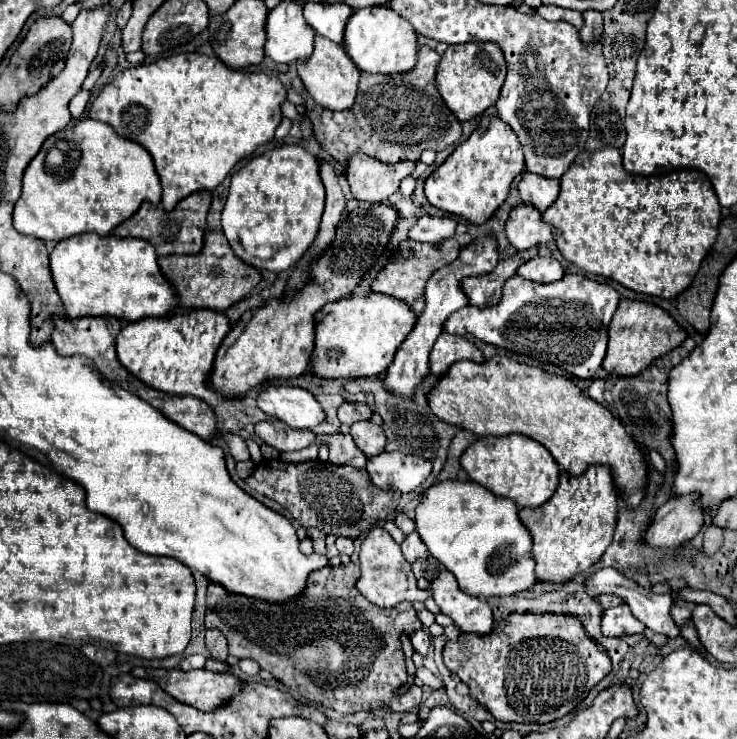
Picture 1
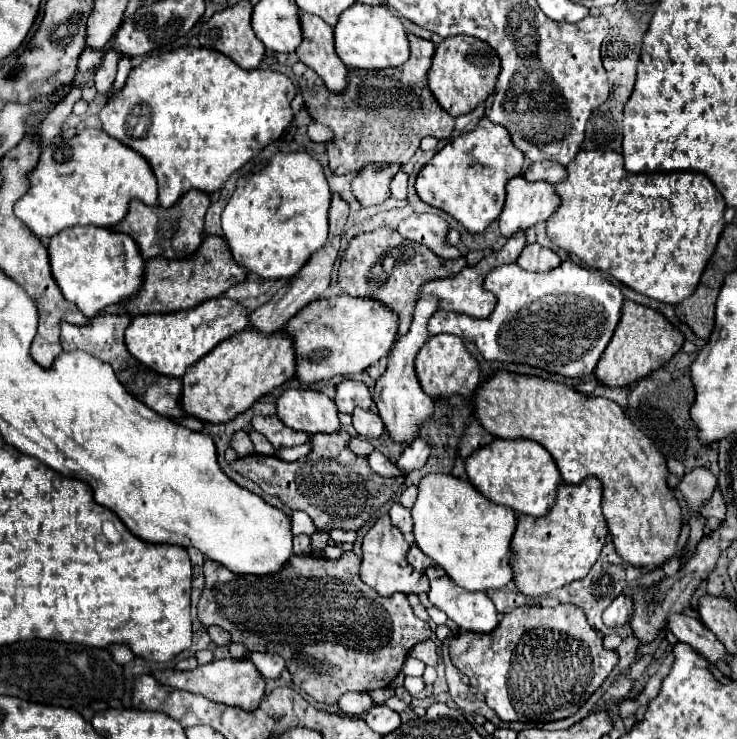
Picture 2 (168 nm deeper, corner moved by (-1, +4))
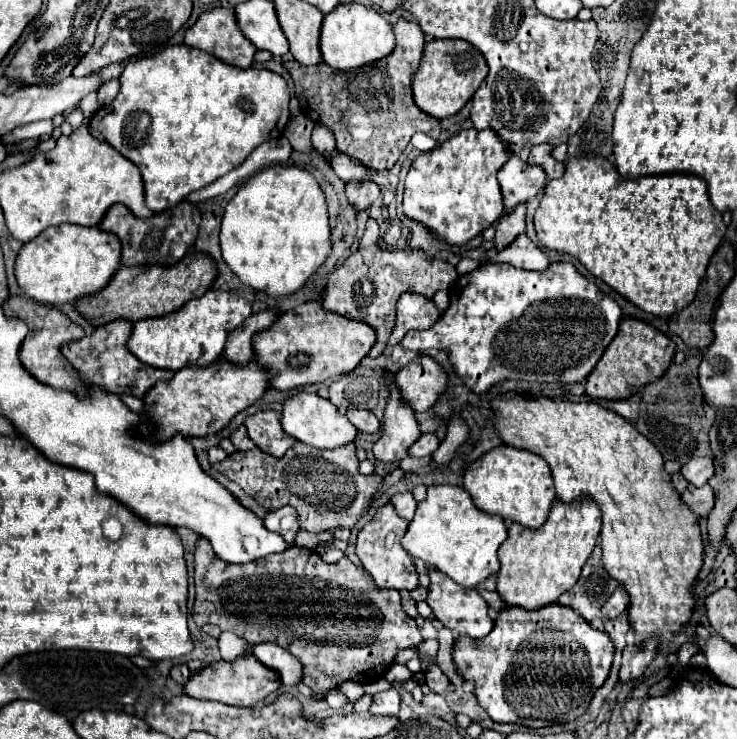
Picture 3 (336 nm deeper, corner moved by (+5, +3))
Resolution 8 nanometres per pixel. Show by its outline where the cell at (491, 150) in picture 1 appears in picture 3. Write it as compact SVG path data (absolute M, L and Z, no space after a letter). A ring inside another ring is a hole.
M466 129L414 159L404 187L404 215L422 223L450 245L462 245L494 225L502 211L502 191L496 179L510 151L492 129Z

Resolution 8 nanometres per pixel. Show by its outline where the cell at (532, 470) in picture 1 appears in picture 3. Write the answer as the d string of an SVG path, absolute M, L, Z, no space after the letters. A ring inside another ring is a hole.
M510 445L490 449L486 455L474 461L464 473L464 489L470 493L480 511L498 515L506 523L520 523L528 529L538 529L544 525L550 507L556 501L548 463L530 451L512 449Z

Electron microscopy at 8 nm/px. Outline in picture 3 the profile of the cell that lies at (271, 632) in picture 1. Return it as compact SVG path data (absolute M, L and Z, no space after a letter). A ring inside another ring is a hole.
M200 537L196 547L196 601L192 617L198 627L212 623L222 631L232 631L244 637L250 645L258 643L278 643L298 657L304 665L304 683L316 693L314 699L324 699L324 695L338 687L346 679L358 683L376 681L392 665L400 649L408 649L422 641L420 629L412 617L408 617L400 605L400 593L396 589L380 589L372 583L372 577L356 567L348 557L338 563L324 563L320 555L312 549L290 547L284 553L268 555L264 559L230 565L216 557L208 539Z

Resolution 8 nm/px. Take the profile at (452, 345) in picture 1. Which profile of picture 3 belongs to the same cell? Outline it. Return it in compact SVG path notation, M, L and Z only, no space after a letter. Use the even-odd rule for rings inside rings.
M416 357L394 375L402 401L416 413L428 411L446 391L446 373L432 357Z

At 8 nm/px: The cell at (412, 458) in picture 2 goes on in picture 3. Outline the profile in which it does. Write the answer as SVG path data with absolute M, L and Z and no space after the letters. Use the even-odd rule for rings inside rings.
M422 433L420 439L410 447L410 455L414 455L414 457L432 455L438 449L438 445L440 445L440 441L438 441L436 433Z

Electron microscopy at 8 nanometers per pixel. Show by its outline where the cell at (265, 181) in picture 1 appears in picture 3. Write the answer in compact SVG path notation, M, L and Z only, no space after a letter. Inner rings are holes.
M274 165L264 171L258 171L246 181L246 185L240 187L240 191L228 203L222 217L220 247L222 259L244 285L256 291L264 291L268 297L274 299L296 293L318 271L318 267L328 259L332 251L328 209L320 185L310 173L298 167Z

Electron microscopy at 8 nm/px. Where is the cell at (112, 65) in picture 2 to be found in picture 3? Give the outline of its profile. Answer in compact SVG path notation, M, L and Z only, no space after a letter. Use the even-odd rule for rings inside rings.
M90 93L90 95L86 95L82 101L80 101L80 105L78 105L78 111L82 111L82 115L84 115L84 119L90 119L96 111L98 111L98 101L96 101L96 93Z

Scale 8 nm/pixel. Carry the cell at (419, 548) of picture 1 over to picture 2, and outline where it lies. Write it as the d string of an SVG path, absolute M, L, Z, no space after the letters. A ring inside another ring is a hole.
M410 546L408 550L408 562L414 566L414 570L424 572L428 566L434 566L434 562L430 558L426 558L426 554L422 554L422 550L418 550L418 546Z

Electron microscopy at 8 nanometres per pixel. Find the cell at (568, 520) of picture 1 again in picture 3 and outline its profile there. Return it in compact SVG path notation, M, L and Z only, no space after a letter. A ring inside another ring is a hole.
M582 499L582 503L556 501L548 521L540 529L512 523L508 527L508 539L498 551L500 571L496 575L496 591L502 601L526 611L554 603L580 577L586 559L598 543L600 527L600 509L592 499Z

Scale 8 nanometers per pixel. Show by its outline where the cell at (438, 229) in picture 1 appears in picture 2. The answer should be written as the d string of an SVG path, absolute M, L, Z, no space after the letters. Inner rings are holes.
M412 214L400 222L398 232L414 242L422 242L440 258L458 258L460 252L456 246L446 242L450 232L448 222L438 214Z

